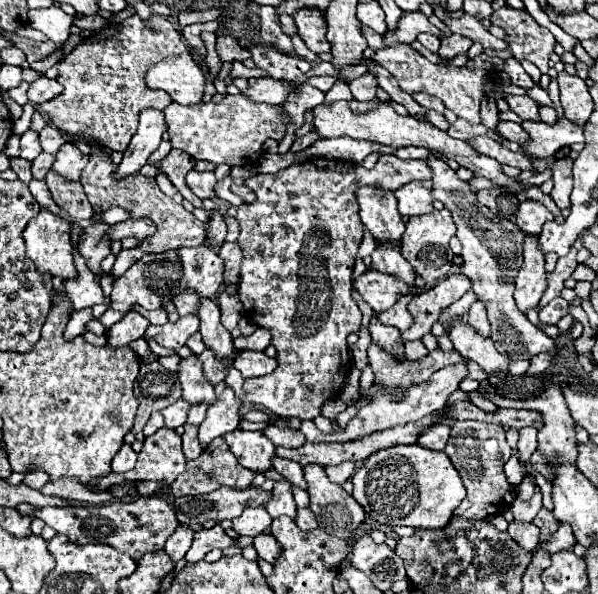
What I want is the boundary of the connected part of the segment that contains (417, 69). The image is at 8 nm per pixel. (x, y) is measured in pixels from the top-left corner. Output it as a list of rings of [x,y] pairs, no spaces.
[[[397,44],[389,48],[379,48],[373,56],[375,62],[379,62],[385,70],[391,72],[391,76],[399,82],[399,88],[407,94],[425,92],[431,96],[437,96],[443,100],[443,104],[455,112],[459,118],[465,118],[469,124],[479,124],[479,102],[485,95],[484,85],[489,80],[486,70],[469,70],[469,68],[457,68],[451,66],[451,62],[433,64],[427,58],[423,58],[419,52],[411,52],[413,48],[409,44]]]

